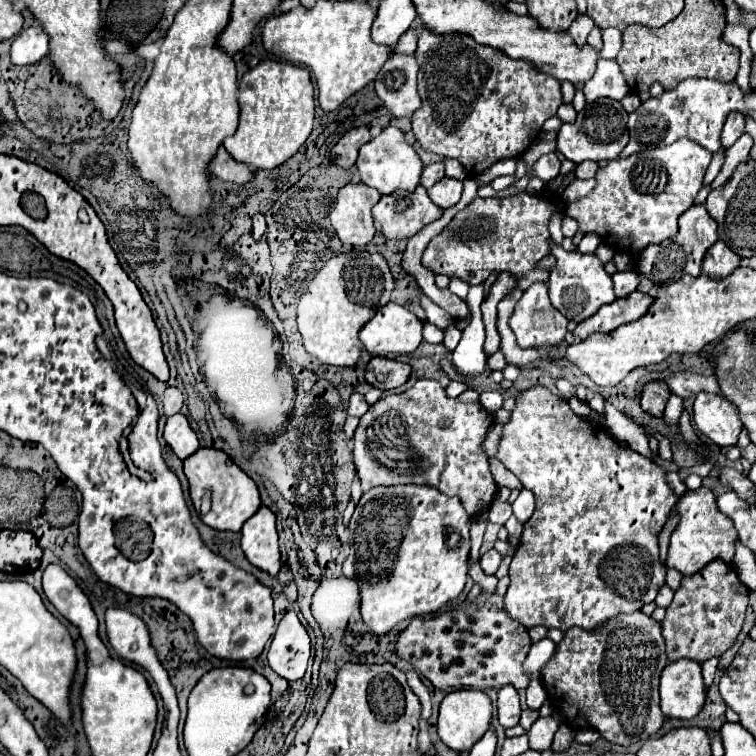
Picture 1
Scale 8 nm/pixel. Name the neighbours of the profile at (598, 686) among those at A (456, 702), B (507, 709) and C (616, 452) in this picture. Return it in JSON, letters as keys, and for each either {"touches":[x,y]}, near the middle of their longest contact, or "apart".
{"A":"apart","B":"apart","C":{"touches":[601,623]}}

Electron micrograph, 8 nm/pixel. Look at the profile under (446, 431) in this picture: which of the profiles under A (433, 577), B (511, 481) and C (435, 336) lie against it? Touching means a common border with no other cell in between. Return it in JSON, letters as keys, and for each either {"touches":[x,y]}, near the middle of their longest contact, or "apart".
{"A":{"touches":[426,485]},"B":{"touches":[491,473]},"C":"apart"}

